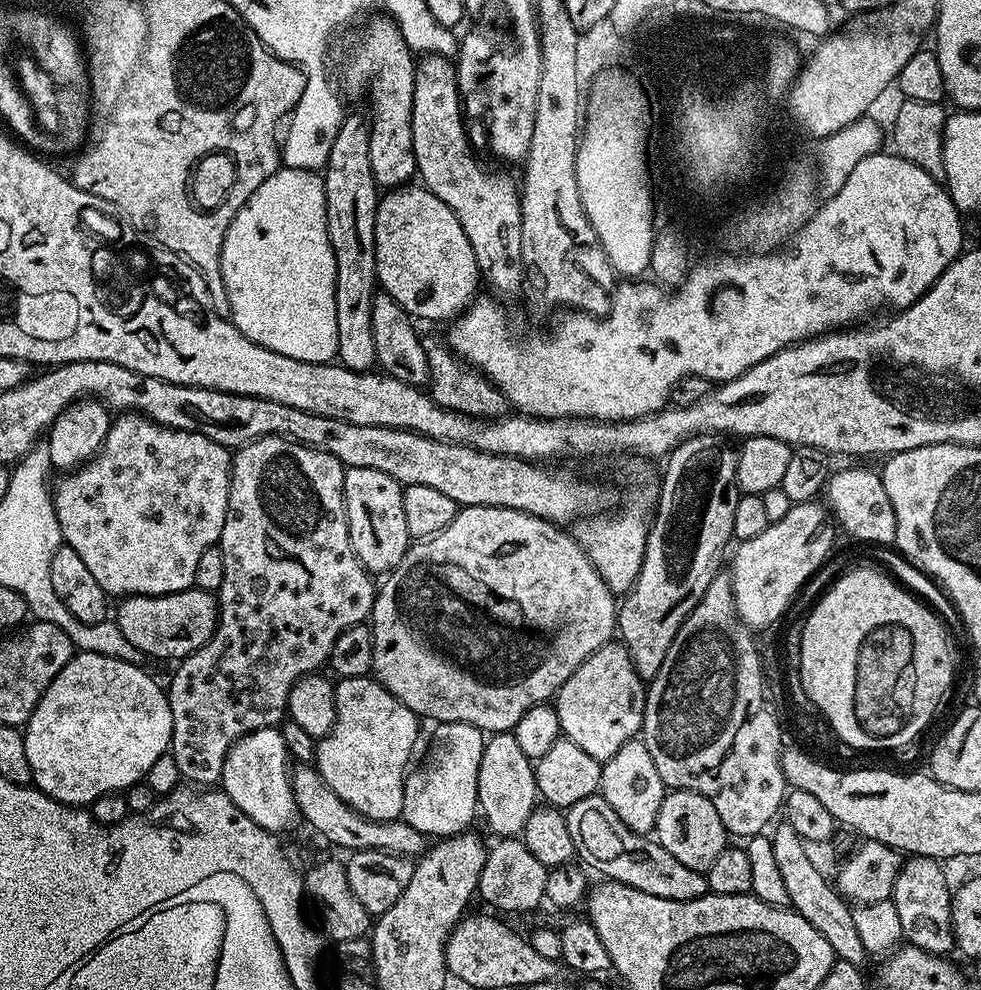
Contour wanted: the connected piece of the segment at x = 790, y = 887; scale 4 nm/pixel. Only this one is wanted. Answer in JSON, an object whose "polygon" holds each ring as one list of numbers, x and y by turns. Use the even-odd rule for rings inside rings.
{"polygon":[[784,822,781,823,781,828,774,832,772,845,778,870,782,873,782,882,786,882,788,904,798,914,802,914,802,918,806,918,806,922,810,922,810,926,814,926,814,930,818,930,818,934,826,938,826,942,830,942,837,957,847,958,852,964,863,965,864,959,869,959,870,953,864,948,858,936,858,929,854,926,853,909,849,901,833,887,829,877,827,880,820,873,819,866,808,857,809,849,805,841,800,839,800,835,787,822]]}

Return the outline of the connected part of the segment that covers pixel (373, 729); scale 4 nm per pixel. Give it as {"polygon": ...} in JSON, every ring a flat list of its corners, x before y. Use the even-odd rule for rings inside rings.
{"polygon":[[371,675,340,678,335,685,334,726,316,740,314,766,326,786,358,814,371,820,399,820,408,759,416,748,421,721]]}

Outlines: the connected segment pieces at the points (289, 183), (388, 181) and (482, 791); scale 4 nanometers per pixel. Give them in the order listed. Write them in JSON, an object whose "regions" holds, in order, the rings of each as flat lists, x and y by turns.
{"regions":[[[277,168,238,210,220,255,228,316,250,342,298,358,331,364,337,359,338,314,334,310,336,263,328,237,324,178,319,171]],[[376,14,371,17,368,29,360,36,356,48,348,52,348,65,344,68,344,80,352,88,368,88,372,79,372,116,370,115,370,170,374,174,377,185,381,189,391,190,409,183,411,176,417,175,416,159,412,153,412,107,414,106,414,78,417,61,414,53,408,48,399,26,389,15]],[[493,733,486,741,482,762,479,763,478,806,492,831,502,838,519,835,536,807,535,767,531,759,522,753,515,733]]]}

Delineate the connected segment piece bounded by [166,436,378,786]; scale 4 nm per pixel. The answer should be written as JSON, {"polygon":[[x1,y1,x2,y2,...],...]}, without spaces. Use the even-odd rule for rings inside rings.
{"polygon":[[263,436,249,444,243,444,235,449,232,458,232,477,228,491,228,509,226,522,222,526,220,543,222,554,222,586,218,593,218,619,214,634,198,651,191,652,175,665,176,673,172,681,166,684,166,695,170,714,172,715,172,743,170,753,178,764,181,777,192,786,219,785,222,774,222,762,226,762,226,754,235,740,241,740,247,732,259,728,276,726,285,719,288,711,288,695,294,682,303,676,310,676,321,671,320,668,329,663,332,651,342,634,355,624,365,623,371,617,372,607,376,601,378,584,373,573,362,566,362,562,354,554,350,534,348,533,348,519,344,509,344,463,334,454,313,448,307,444,299,444,297,440,289,440,287,436]]}

